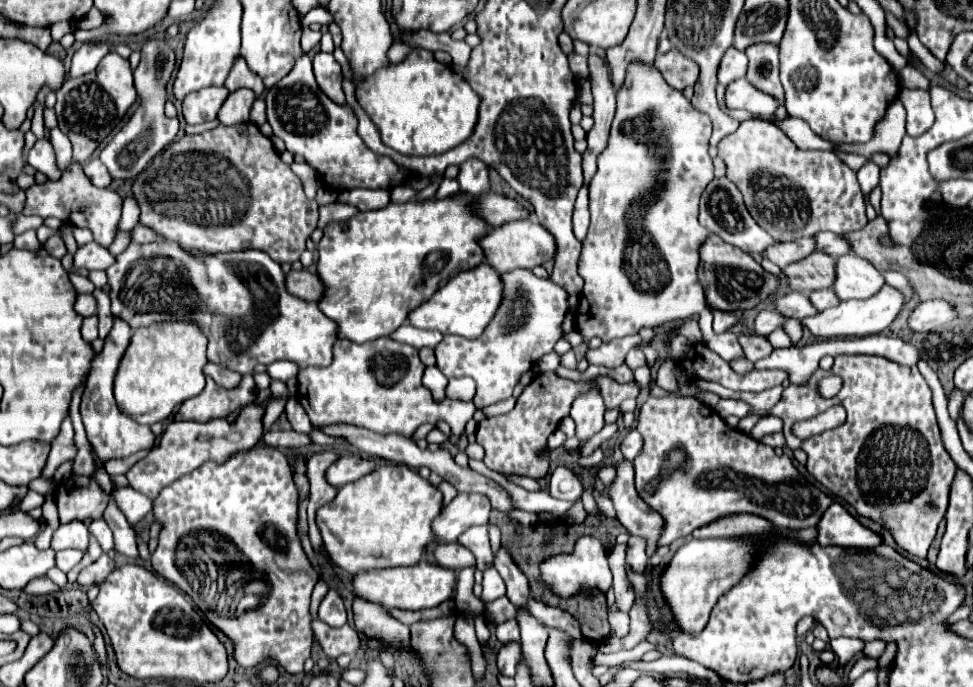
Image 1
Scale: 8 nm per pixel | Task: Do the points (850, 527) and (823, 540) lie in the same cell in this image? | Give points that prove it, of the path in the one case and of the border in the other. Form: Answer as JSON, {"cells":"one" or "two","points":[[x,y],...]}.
{"cells":"one","points":[[826,527]]}

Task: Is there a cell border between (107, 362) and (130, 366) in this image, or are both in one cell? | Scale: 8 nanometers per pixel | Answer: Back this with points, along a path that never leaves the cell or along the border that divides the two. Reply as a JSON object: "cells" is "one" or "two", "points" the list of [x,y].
{"cells":"two","points":[[133,331],[130,345],[126,348],[115,375],[113,393],[120,412],[132,417],[132,420],[135,420],[138,424],[151,426]]}

